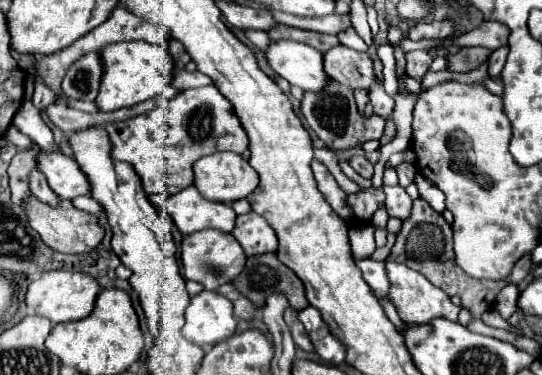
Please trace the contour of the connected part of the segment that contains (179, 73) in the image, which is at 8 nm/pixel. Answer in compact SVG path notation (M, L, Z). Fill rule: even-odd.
M176 70L174 72L174 88L176 90L184 90L184 88L196 88L196 86L206 86L212 80L208 76L204 76L202 72L186 72L186 70Z

